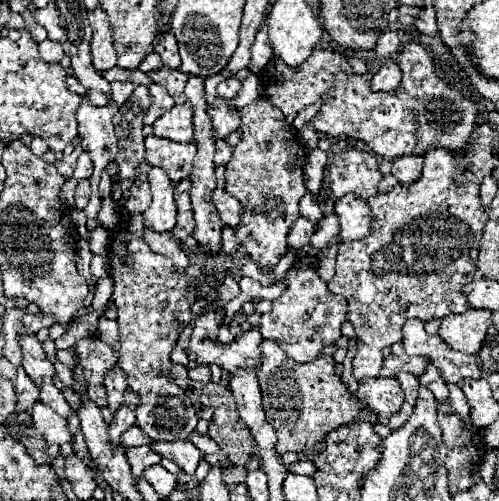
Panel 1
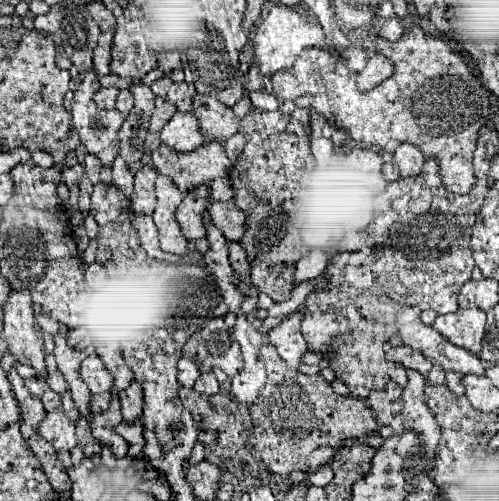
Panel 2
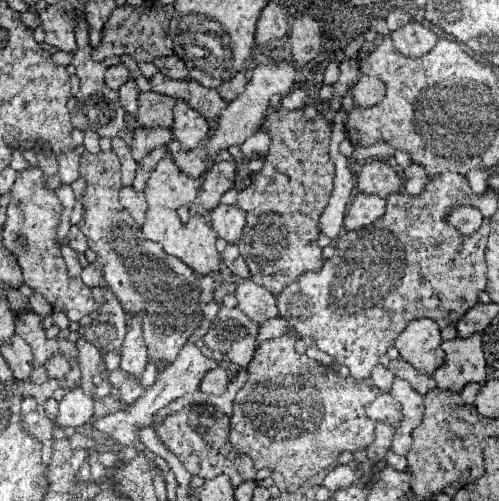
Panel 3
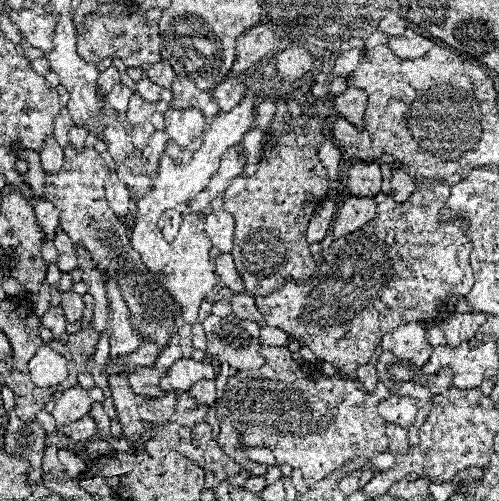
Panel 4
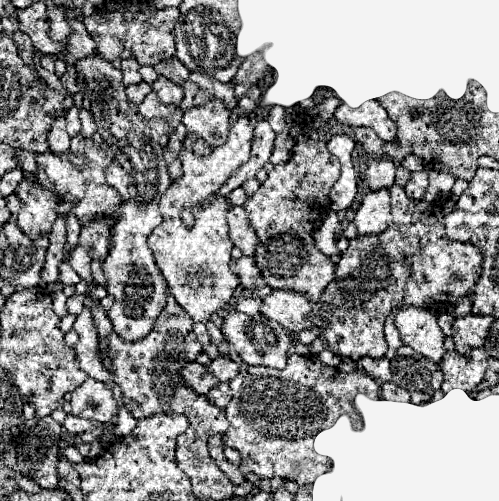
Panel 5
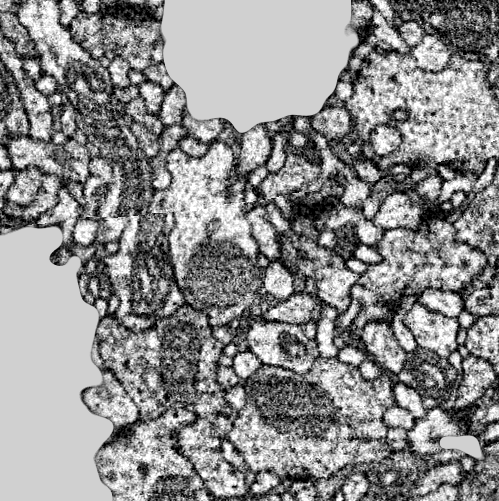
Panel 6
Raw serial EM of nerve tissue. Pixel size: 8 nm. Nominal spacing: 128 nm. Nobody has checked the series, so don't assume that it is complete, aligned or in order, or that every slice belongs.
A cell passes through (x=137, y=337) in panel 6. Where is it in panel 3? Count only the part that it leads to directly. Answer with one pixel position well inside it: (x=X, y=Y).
(x=178, y=433)

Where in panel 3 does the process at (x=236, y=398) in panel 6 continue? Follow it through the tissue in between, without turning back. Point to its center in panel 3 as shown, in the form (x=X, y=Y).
(x=215, y=383)

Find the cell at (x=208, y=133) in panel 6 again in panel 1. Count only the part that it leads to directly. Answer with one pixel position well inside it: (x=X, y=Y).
(x=177, y=125)

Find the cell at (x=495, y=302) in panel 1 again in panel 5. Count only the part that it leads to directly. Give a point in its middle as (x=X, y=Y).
(x=470, y=332)

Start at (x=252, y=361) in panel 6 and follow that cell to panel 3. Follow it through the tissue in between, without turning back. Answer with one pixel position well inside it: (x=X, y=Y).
(x=183, y=377)

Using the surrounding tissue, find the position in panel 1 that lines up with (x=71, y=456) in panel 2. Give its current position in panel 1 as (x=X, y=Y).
(x=68, y=447)

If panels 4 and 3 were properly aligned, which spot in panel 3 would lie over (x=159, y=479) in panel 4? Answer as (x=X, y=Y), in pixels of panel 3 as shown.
(x=146, y=483)

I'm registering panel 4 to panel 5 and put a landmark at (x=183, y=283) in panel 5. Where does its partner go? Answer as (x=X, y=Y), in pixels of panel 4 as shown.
(x=170, y=287)

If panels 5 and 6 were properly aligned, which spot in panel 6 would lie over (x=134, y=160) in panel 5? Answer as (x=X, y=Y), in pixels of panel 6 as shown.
(x=121, y=163)

